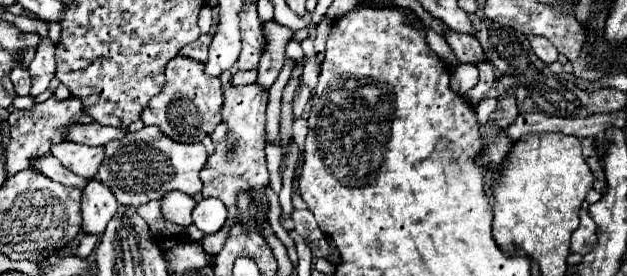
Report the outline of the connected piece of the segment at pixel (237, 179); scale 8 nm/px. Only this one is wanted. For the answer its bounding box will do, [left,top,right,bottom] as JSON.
[201,83,269,255]

